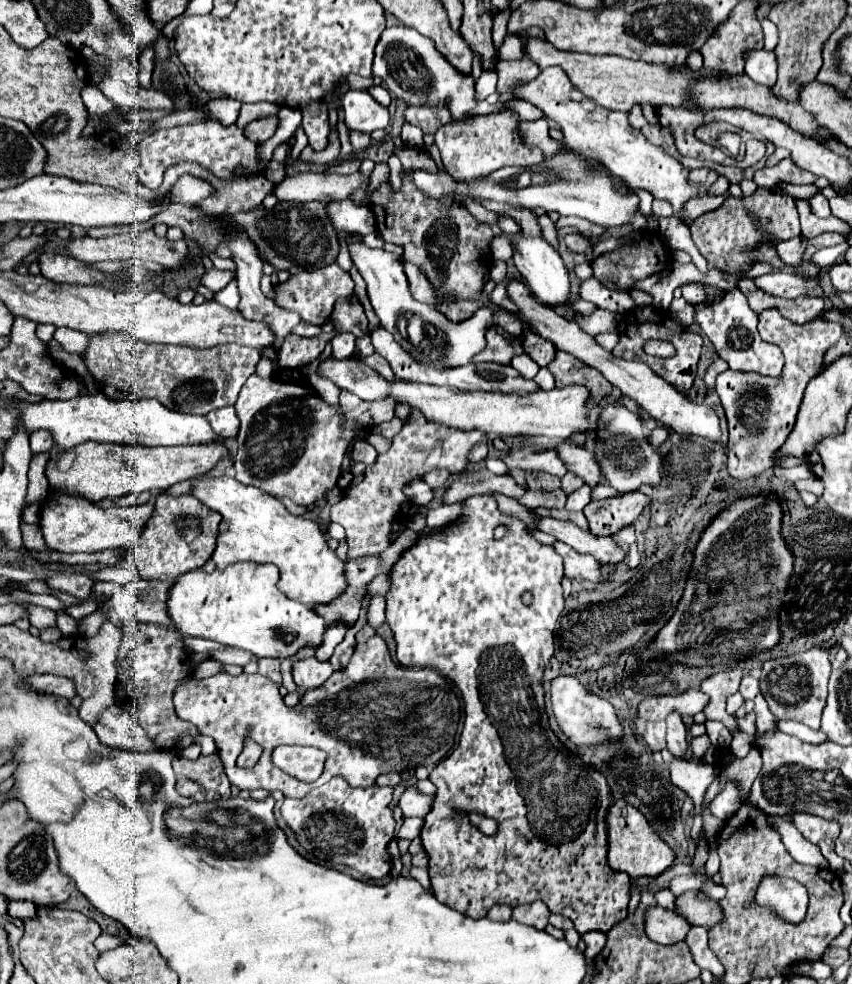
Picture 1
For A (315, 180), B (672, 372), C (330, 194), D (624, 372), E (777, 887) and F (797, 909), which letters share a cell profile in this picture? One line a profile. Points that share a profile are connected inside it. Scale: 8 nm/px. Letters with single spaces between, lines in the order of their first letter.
A C
B
D
E F

